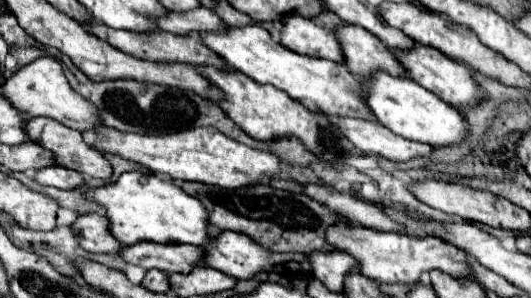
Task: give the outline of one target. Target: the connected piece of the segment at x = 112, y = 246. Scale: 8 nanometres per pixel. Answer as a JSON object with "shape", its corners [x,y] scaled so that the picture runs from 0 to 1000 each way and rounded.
{"shape":[[[151,721],[136,755],[147,815],[169,849],[222,849],[230,815],[207,789],[207,742],[196,721]]]}

